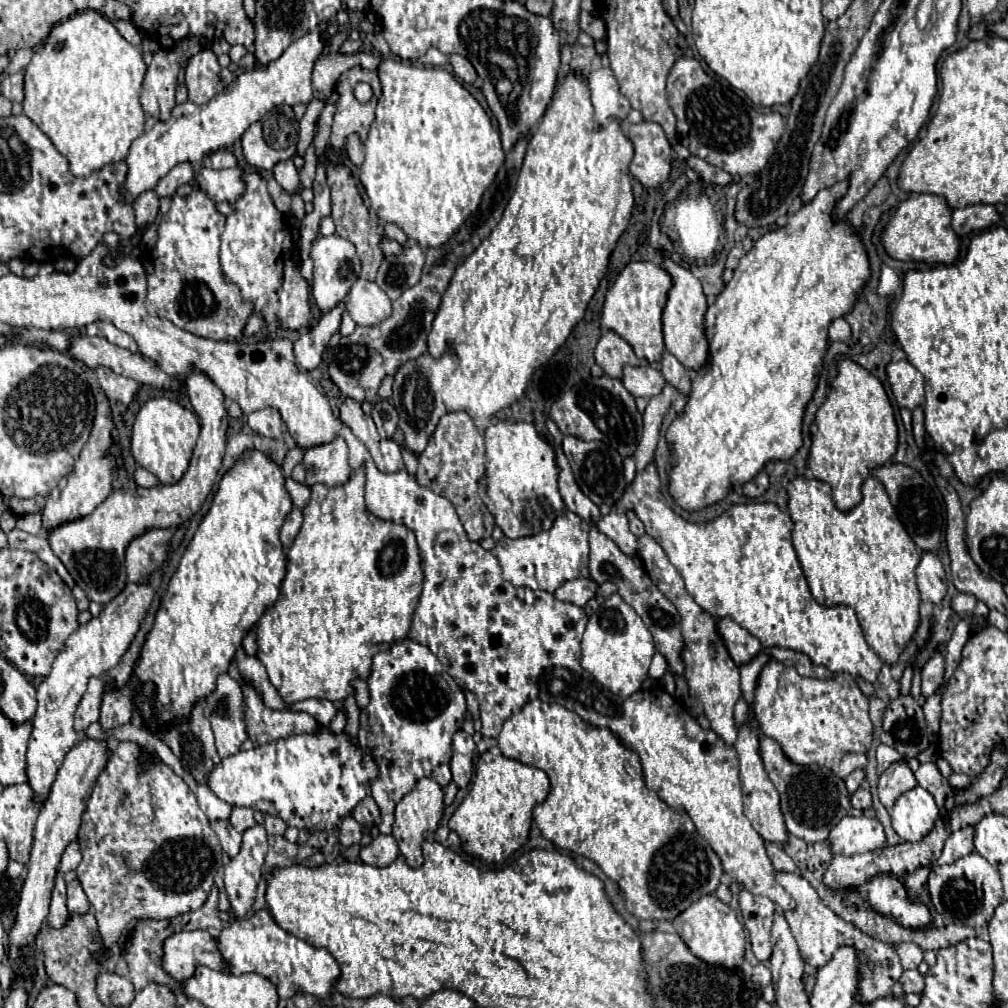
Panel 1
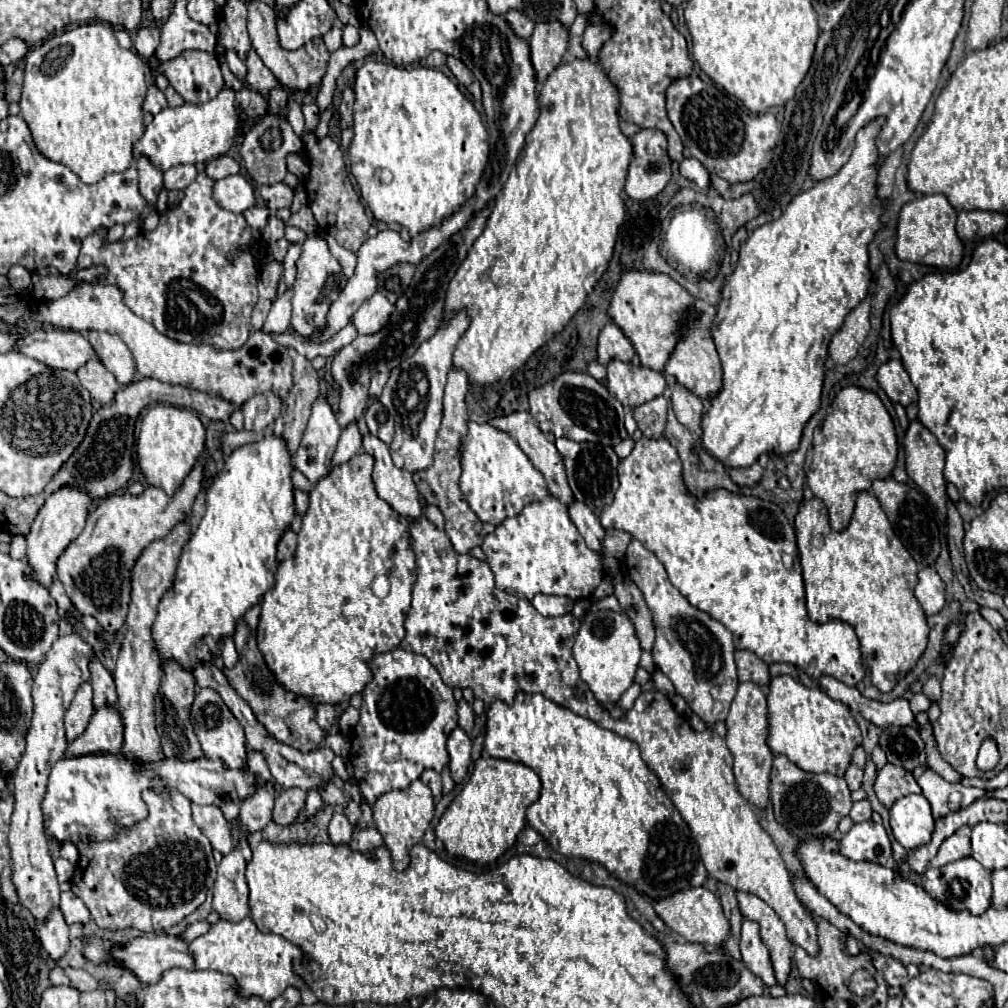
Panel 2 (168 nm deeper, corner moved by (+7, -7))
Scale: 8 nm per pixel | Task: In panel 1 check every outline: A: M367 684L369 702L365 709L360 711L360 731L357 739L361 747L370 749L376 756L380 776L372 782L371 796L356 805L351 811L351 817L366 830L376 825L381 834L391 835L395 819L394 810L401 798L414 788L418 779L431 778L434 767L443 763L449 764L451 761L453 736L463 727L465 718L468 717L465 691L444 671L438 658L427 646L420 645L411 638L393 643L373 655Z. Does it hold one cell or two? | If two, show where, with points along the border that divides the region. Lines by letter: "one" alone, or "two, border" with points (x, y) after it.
A: two, border (371, 796), (379, 809), (379, 826)

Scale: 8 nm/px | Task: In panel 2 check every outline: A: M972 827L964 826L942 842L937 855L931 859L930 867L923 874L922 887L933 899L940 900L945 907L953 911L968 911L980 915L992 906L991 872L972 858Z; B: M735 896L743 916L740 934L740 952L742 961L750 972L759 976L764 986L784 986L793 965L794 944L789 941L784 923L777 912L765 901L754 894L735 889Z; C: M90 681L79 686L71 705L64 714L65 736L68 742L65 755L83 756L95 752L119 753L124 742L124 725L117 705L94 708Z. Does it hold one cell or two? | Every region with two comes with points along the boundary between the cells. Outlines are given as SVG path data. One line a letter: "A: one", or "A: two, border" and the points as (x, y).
A: two, border (970, 856), (966, 855), (938, 867), (930, 867)
B: two, border (744, 921), (751, 920), (758, 925), (760, 940), (768, 952), (777, 982)
C: two, border (96, 709), (92, 713), (85, 729), (68, 744)

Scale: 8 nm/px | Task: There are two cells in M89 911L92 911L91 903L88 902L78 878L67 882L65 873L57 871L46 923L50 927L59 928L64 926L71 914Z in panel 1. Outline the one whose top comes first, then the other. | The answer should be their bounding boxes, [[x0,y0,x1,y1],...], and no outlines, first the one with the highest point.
[[46,870,70,928],[67,878,92,914]]

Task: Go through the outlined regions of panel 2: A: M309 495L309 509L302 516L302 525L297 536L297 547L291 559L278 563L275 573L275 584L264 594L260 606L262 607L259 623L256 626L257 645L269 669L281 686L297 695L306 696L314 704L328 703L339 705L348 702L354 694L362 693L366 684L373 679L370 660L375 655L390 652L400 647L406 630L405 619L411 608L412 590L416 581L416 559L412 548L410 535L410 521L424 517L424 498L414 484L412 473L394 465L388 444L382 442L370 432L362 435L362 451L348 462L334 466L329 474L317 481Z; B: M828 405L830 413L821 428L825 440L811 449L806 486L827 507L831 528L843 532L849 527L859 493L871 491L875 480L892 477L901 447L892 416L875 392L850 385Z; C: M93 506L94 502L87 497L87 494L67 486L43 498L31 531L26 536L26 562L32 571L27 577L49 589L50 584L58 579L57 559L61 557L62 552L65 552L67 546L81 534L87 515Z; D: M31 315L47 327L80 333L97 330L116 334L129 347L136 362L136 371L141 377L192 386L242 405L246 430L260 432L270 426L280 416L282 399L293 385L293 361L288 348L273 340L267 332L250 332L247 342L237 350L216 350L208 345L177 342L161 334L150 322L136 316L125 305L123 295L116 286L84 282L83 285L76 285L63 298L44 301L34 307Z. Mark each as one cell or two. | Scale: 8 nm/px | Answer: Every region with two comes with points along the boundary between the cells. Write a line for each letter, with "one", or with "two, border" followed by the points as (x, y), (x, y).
A: two, border (362, 451), (366, 451), (373, 458), (371, 476), (376, 493), (390, 507), (409, 521)
B: one
C: one
D: two, border (281, 399), (272, 389), (269, 389), (253, 394), (242, 405)

